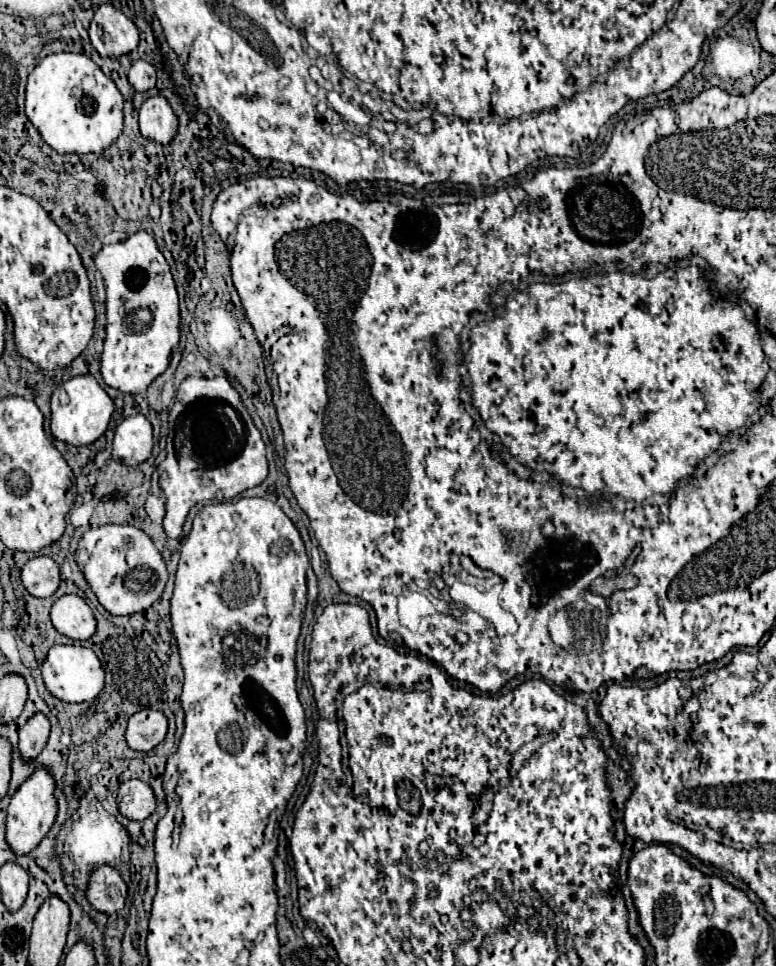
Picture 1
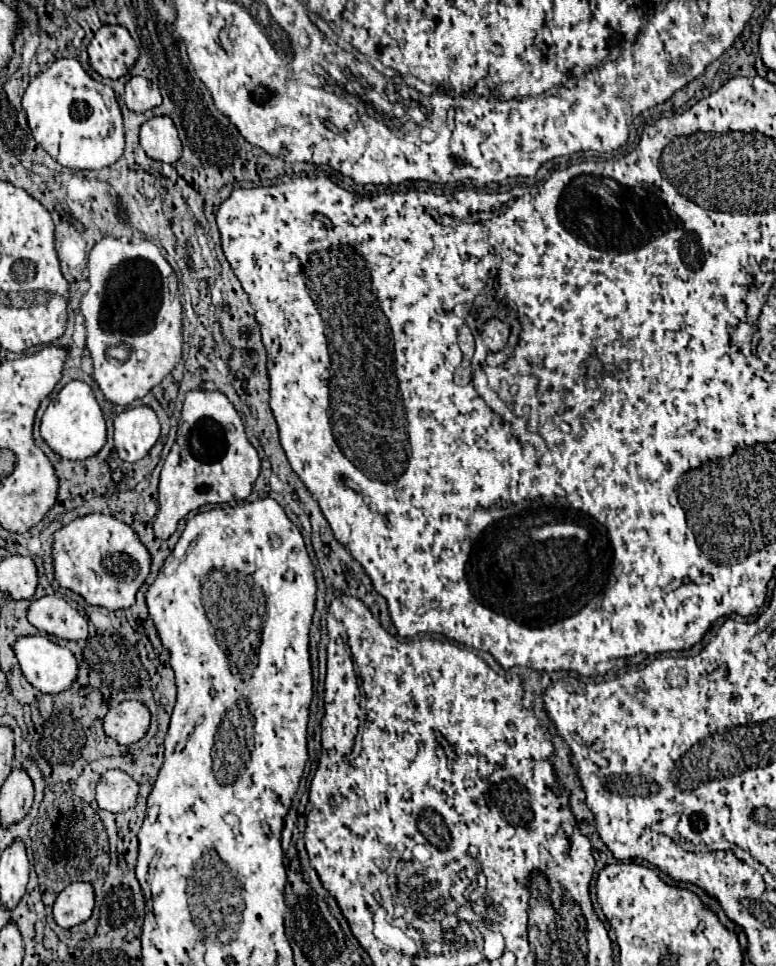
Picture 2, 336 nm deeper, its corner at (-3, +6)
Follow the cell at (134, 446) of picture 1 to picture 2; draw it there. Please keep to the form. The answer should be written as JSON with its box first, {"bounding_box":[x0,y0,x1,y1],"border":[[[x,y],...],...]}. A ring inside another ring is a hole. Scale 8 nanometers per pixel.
{"bounding_box":[115,407,159,461],"border":[[[151,407],[125,409],[115,417],[115,451],[123,461],[143,459],[159,439],[159,421]]]}

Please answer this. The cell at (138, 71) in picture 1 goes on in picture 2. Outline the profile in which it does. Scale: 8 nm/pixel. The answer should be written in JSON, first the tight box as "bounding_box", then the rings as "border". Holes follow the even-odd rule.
{"bounding_box":[125,77,161,113],"border":[[[131,77],[125,85],[125,103],[131,111],[143,113],[157,107],[161,101],[159,87],[145,77]]]}

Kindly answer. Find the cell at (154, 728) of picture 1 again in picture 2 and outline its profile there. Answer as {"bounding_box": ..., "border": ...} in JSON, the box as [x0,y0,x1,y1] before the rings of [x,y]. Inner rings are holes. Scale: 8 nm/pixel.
{"bounding_box":[105,701,151,745],"border":[[[123,701],[111,707],[105,715],[105,733],[121,745],[137,743],[149,731],[151,713],[141,701]]]}

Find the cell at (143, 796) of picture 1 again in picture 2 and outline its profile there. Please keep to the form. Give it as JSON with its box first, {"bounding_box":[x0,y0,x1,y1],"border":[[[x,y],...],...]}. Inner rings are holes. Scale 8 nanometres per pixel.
{"bounding_box":[97,771,139,813],"border":[[[107,771],[97,785],[97,803],[111,813],[123,813],[137,805],[139,783],[125,771]]]}

